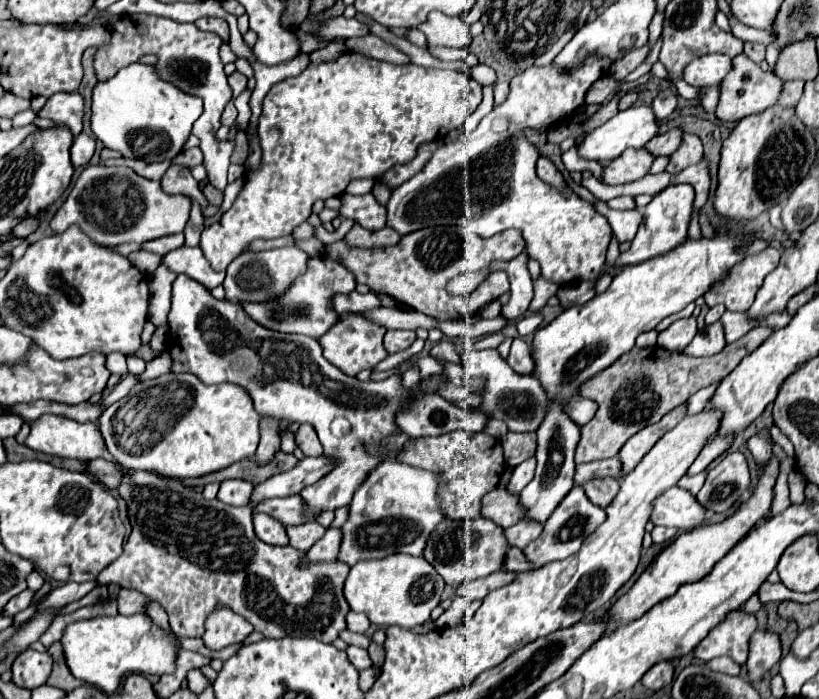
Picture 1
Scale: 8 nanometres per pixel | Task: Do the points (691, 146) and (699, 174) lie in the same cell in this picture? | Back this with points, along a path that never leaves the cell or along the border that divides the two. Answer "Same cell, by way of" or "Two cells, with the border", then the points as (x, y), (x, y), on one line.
Two cells, with the border (672, 175), (679, 174), (682, 170), (684, 170), (684, 168), (688, 168), (688, 166), (692, 166), (692, 164), (697, 164), (703, 157), (705, 157)

